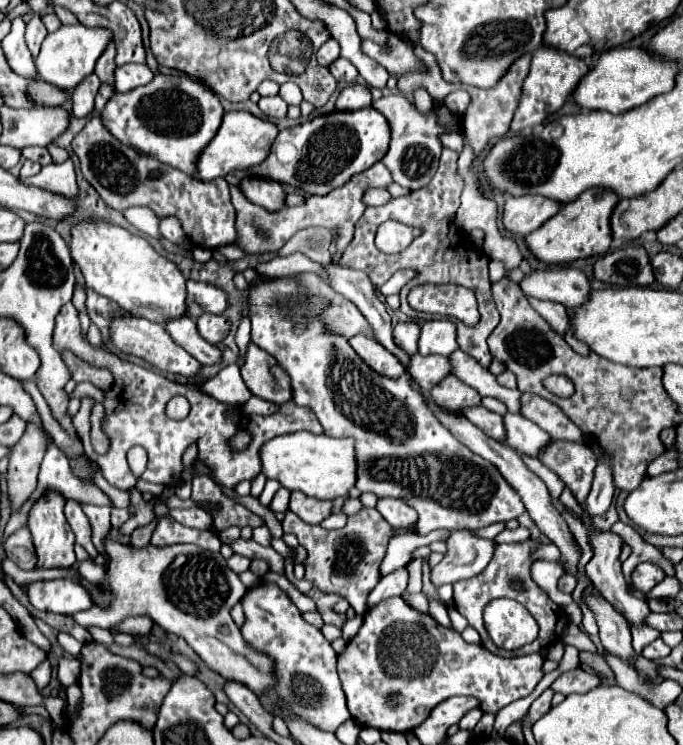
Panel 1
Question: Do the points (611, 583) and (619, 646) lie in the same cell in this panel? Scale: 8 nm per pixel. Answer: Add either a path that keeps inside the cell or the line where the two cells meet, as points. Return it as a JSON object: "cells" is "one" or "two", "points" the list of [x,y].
{"cells":"two","points":[[601,597],[611,602],[611,605],[619,613],[622,613],[623,617],[626,617],[626,620],[632,626]]}

